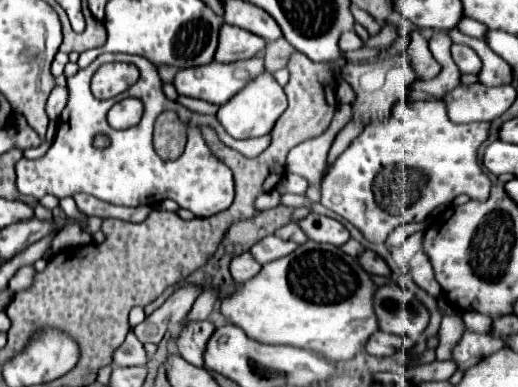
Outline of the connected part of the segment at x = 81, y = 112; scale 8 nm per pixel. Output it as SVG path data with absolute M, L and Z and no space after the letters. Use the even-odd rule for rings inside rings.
M100 54L88 68L78 70L76 76L68 78L68 106L64 108L64 118L60 116L58 132L54 138L52 148L38 160L28 160L22 158L16 166L16 186L22 194L42 198L44 194L54 194L56 198L62 199L64 196L74 196L76 192L86 192L92 194L104 202L118 204L118 206L158 206L158 202L170 198L178 202L182 208L194 212L196 216L214 216L222 210L226 210L232 200L234 200L234 178L232 170L220 162L204 142L198 126L208 124L212 126L220 140L224 144L230 144L234 150L248 158L256 158L268 144L270 136L260 136L260 138L246 138L246 140L234 140L218 122L216 114L196 114L190 112L186 106L172 102L164 96L162 92L162 80L156 72L156 66L148 62L142 56L130 56L130 54ZM106 62L130 62L136 64L140 70L138 82L128 88L126 92L110 98L110 100L98 100L90 92L90 78L98 70L98 66ZM124 98L140 98L144 102L144 116L142 122L130 130L114 130L106 122L108 110L124 100ZM164 110L176 110L178 116L190 126L188 130L188 144L186 152L176 158L174 162L164 162L152 146L152 130L154 130L154 120L160 112ZM96 134L108 136L110 144L108 148L96 148L94 138Z

